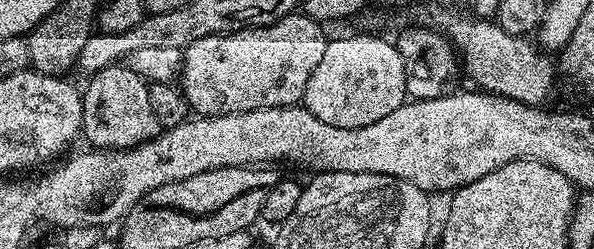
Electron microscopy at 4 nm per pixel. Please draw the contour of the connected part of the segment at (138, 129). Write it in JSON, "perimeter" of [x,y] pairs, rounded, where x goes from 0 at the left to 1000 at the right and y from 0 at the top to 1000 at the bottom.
{"perimeter":[[[209,253],[189,257],[155,293],[148,309],[150,341],[140,353],[140,490],[136,522],[141,558],[150,558],[158,598],[195,602],[199,594],[226,594],[249,562],[259,562],[273,526],[271,494],[261,474],[261,442],[254,442],[251,337],[227,281]]]}

